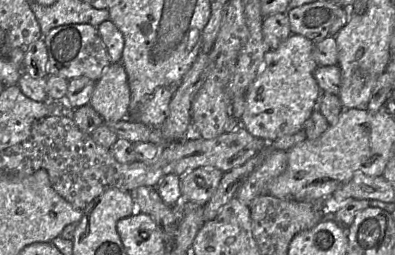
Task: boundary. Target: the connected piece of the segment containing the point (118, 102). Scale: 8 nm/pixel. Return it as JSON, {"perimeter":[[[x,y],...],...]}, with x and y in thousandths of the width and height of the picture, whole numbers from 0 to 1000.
{"perimeter":[[[281,247],[238,337],[225,408],[263,478],[319,467],[329,412],[329,345],[306,247]]]}

